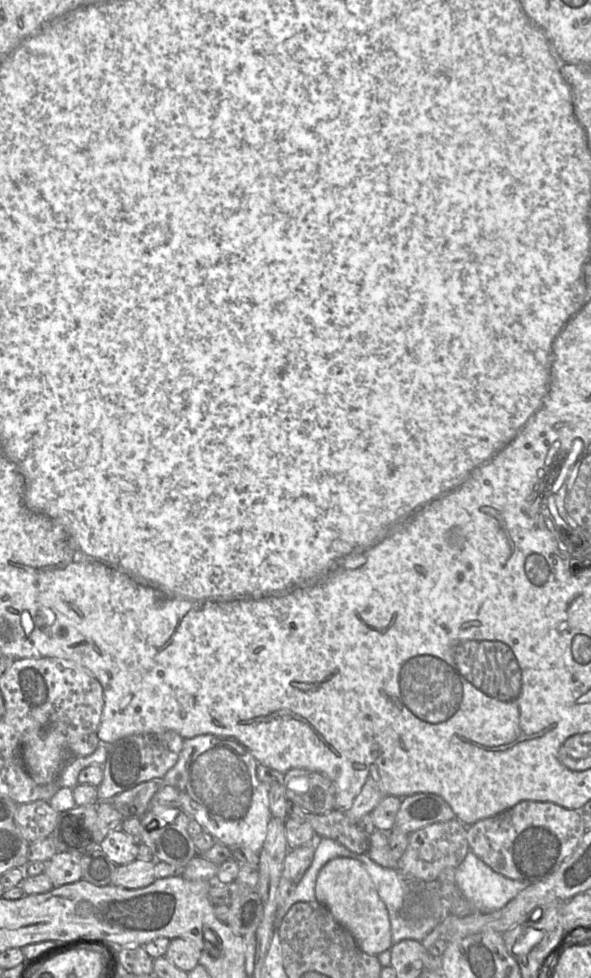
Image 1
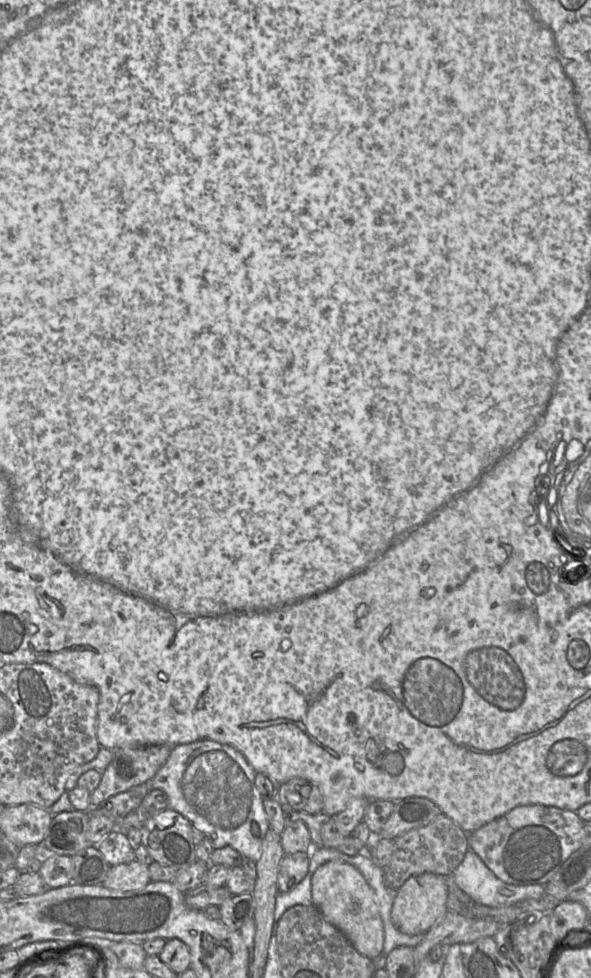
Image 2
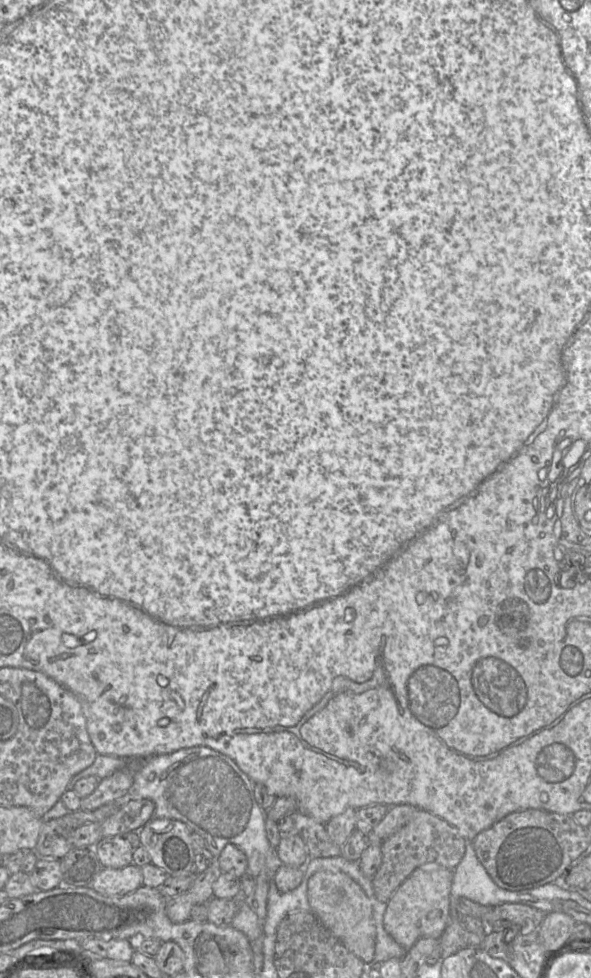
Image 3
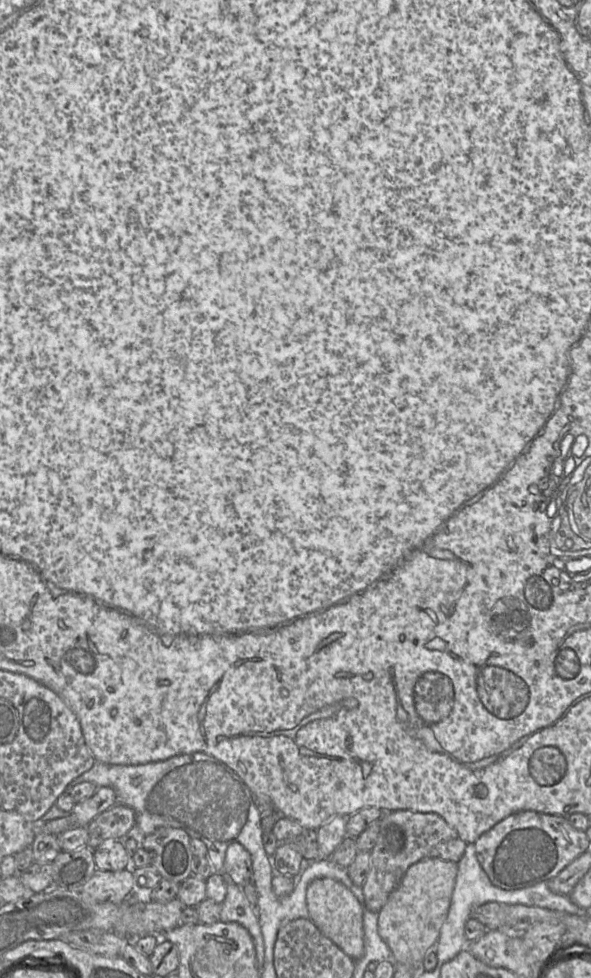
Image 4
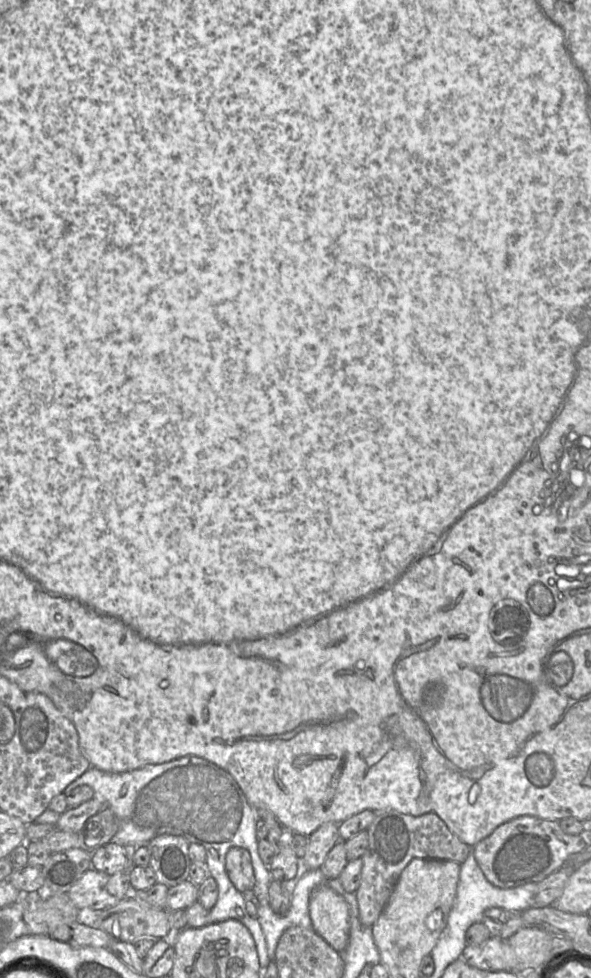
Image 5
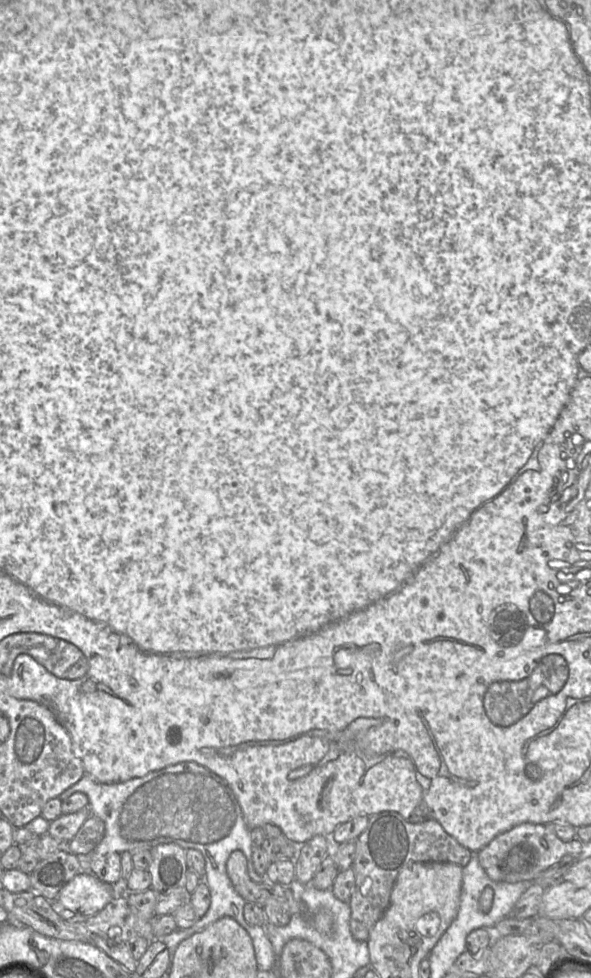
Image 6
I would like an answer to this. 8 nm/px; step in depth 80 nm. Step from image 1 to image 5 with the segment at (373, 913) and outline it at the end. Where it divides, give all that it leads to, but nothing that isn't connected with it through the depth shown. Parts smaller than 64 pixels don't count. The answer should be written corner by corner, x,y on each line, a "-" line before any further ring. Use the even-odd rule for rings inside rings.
327,883
317,887
309,900
309,914
314,931
336,951
343,951
349,942
350,908
342,895

